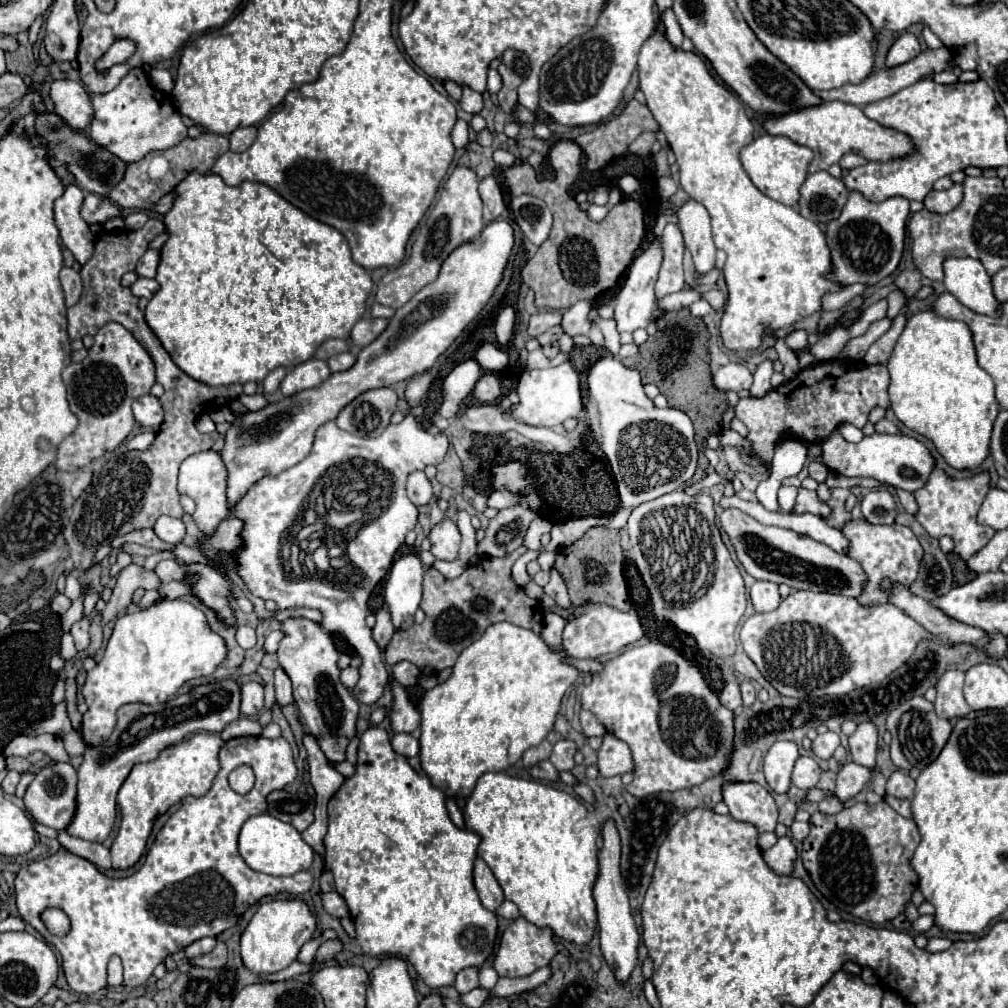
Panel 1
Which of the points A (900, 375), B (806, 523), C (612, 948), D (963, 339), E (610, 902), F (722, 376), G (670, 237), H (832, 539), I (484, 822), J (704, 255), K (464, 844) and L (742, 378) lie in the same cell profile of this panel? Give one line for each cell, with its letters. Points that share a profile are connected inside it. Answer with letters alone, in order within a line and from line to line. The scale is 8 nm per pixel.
A D
B H
C E
F L
G
I
J
K

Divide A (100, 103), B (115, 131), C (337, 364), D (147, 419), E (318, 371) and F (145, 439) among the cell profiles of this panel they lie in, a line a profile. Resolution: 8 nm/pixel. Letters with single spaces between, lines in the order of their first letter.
A B
C
D
E
F

